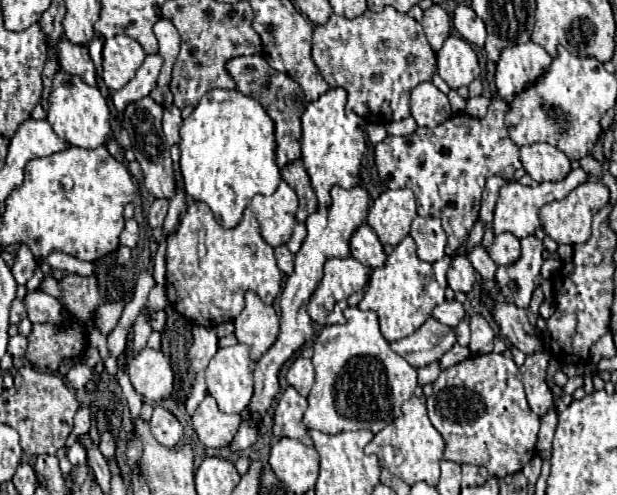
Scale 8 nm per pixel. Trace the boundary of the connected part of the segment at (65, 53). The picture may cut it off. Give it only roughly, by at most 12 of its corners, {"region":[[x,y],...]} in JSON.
{"region":[[59,41],[59,65],[65,73],[97,85],[87,47]]}

